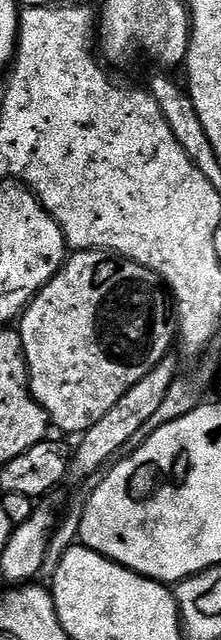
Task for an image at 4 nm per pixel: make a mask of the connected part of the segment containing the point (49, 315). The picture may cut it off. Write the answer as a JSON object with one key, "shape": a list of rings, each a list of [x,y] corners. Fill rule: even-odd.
{"shape":[[[99,248],[85,252],[73,251],[65,259],[63,266],[56,271],[54,278],[50,278],[50,282],[42,286],[42,290],[24,309],[18,320],[18,331],[22,338],[24,361],[28,367],[28,389],[32,391],[32,397],[39,402],[42,410],[46,410],[53,429],[61,428],[64,432],[83,434],[87,428],[94,426],[94,422],[98,422],[98,418],[102,418],[114,407],[114,402],[118,402],[118,398],[122,398],[133,386],[142,382],[142,378],[146,378],[146,374],[150,374],[150,370],[154,370],[154,366],[162,363],[171,353],[168,351],[174,348],[174,304],[164,281],[146,266],[128,260],[124,256],[102,252]]]}

